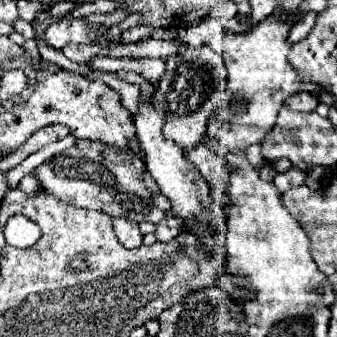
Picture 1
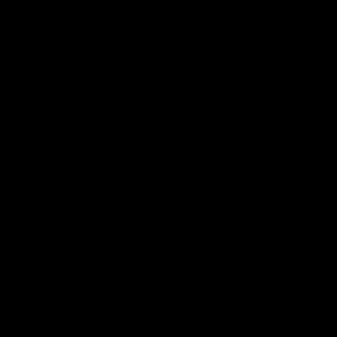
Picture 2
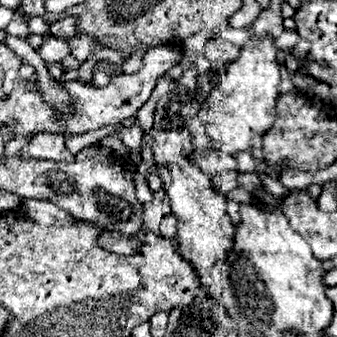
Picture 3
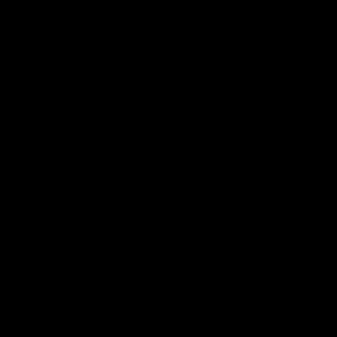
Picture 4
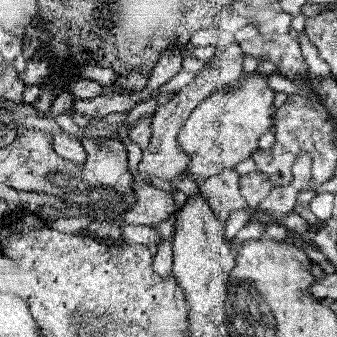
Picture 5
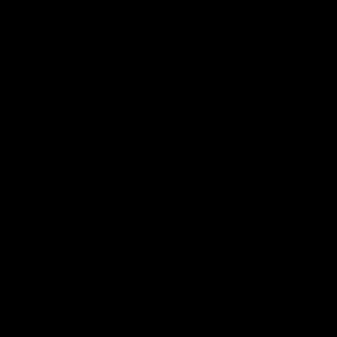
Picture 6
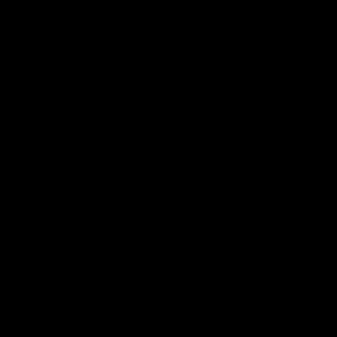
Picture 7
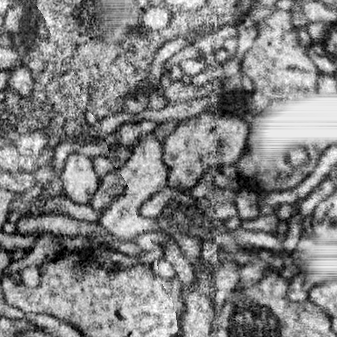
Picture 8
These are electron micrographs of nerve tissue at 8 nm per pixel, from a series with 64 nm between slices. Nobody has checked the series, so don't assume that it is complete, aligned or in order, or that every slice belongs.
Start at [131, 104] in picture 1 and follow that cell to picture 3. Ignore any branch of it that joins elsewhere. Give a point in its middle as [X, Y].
[132, 138]

